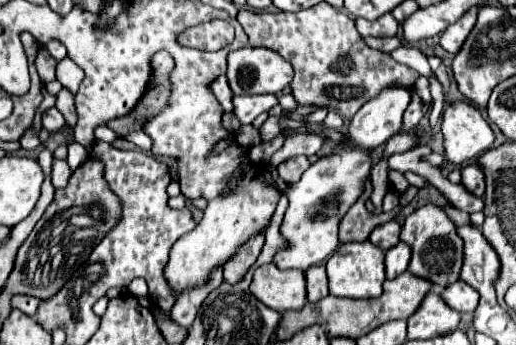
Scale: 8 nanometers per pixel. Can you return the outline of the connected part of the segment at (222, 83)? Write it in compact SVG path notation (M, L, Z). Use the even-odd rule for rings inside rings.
M219 75L215 79L215 97L217 97L217 101L221 103L221 107L225 111L233 111L233 103L231 103L233 93L229 89L229 83L227 83L227 77L225 75Z

